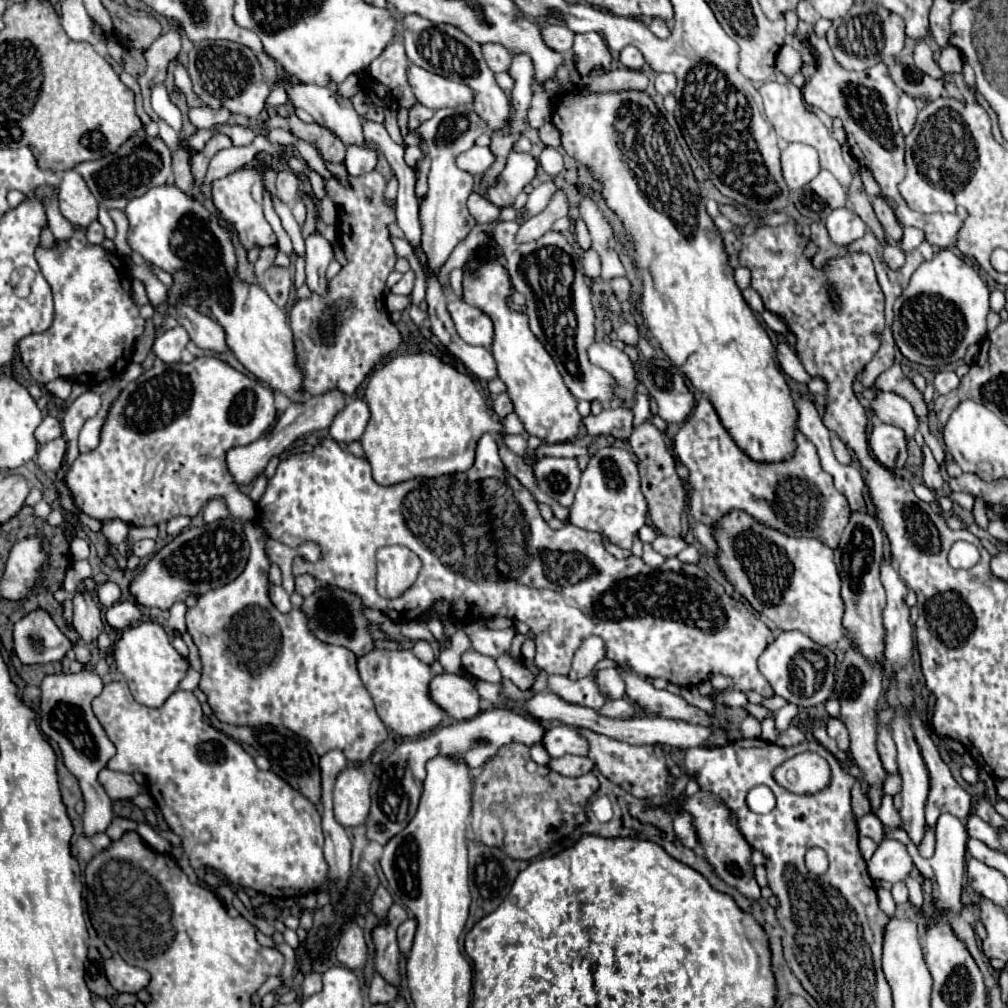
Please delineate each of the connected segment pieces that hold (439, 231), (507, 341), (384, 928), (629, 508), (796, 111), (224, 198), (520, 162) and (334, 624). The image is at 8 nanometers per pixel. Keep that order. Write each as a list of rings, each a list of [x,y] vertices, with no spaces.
[[[464,104],[458,108],[442,108],[436,110],[434,116],[418,128],[418,134],[424,138],[428,158],[430,158],[430,174],[428,174],[428,192],[420,200],[420,224],[422,224],[422,250],[426,252],[426,264],[430,264],[430,272],[438,276],[452,250],[468,236],[476,220],[466,208],[466,200],[472,194],[474,178],[468,172],[462,172],[456,166],[456,156],[474,146],[474,140],[486,132],[486,120],[478,120],[472,104]]]
[[[480,260],[476,276],[464,274],[464,302],[486,312],[496,330],[492,354],[498,364],[498,376],[506,384],[506,392],[514,404],[514,412],[522,420],[530,436],[538,436],[546,444],[558,444],[574,440],[580,434],[582,416],[576,410],[576,398],[566,388],[552,356],[544,350],[540,340],[528,328],[528,316],[512,312],[506,300],[512,292],[508,272],[500,262]]]
[[[398,904],[390,906],[390,912],[386,920],[380,920],[380,924],[372,930],[372,940],[376,946],[376,970],[380,972],[386,982],[394,984],[398,988],[400,974],[398,974],[398,944],[396,944],[396,928],[408,918],[406,910]]]
[[[602,448],[598,452],[592,454],[588,468],[582,472],[582,482],[580,488],[576,492],[576,500],[570,508],[570,524],[590,530],[590,532],[598,532],[602,536],[608,538],[608,542],[630,550],[632,548],[632,540],[634,534],[646,524],[646,500],[640,492],[640,478],[638,478],[638,468],[636,462],[632,460],[632,454],[626,448]]]
[[[766,82],[760,86],[760,96],[764,100],[764,110],[768,120],[772,122],[776,134],[786,140],[786,142],[802,142],[802,144],[810,144],[818,150],[820,154],[820,168],[830,170],[838,182],[848,188],[852,182],[852,174],[850,168],[846,166],[844,158],[842,158],[842,150],[840,150],[840,142],[836,138],[832,138],[832,134],[828,132],[828,128],[820,122],[820,118],[808,108],[808,104],[802,98],[802,92],[792,86],[792,84],[778,84],[778,82]]]
[[[242,168],[226,178],[214,180],[214,184],[212,184],[212,198],[214,198],[218,212],[222,214],[222,218],[228,224],[232,224],[236,228],[236,232],[240,234],[240,240],[244,242],[246,248],[252,248],[254,244],[258,244],[258,246],[276,244],[276,234],[272,232],[272,228],[266,222],[264,212],[262,212],[262,194],[256,198],[252,196],[252,188],[254,188],[254,184],[258,188],[258,182],[260,182],[260,172],[256,168]]]
[[[510,152],[506,168],[500,174],[500,182],[488,188],[488,200],[500,208],[512,206],[516,196],[536,174],[536,160],[524,152]]]
[[[330,586],[330,588],[318,588],[312,596],[304,598],[304,604],[302,604],[302,610],[306,612],[308,616],[308,626],[310,630],[316,634],[316,628],[328,628],[326,634],[328,634],[328,640],[332,644],[340,644],[340,646],[346,646],[348,650],[352,650],[358,658],[362,658],[364,654],[368,654],[374,646],[372,646],[372,636],[368,634],[368,620],[364,618],[362,614],[362,602],[356,594],[352,592],[346,592],[342,588],[336,588],[336,586]]]

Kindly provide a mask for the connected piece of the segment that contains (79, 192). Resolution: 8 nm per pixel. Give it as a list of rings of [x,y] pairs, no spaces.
[[[68,170],[62,176],[58,190],[60,212],[66,220],[70,220],[76,228],[86,228],[90,222],[98,218],[98,202],[88,190],[82,176],[74,170]]]

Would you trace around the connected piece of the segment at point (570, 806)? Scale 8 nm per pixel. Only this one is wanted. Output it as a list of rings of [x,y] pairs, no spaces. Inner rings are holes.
[[[508,744],[484,764],[482,774],[474,780],[472,792],[472,828],[474,836],[502,848],[510,858],[532,860],[548,852],[558,840],[570,834],[586,820],[584,806],[598,780],[592,772],[578,778],[564,778],[546,766],[536,764],[528,754],[526,744]]]

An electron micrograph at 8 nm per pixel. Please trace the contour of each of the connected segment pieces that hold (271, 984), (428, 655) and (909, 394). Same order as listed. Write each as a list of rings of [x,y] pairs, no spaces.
[[[268,978],[254,994],[252,994],[252,1004],[258,1004],[258,1000],[266,994],[266,992],[274,992],[276,988],[280,988],[282,984],[282,978]]]
[[[424,640],[416,642],[416,644],[414,644],[414,648],[412,648],[412,652],[414,652],[422,662],[426,662],[426,664],[432,664],[432,662],[434,662],[432,648],[430,648],[430,644],[428,644],[428,642],[424,642]]]
[[[894,364],[892,368],[888,368],[878,380],[876,380],[876,388],[886,390],[886,392],[896,392],[900,396],[904,396],[916,410],[916,416],[920,422],[928,424],[928,404],[924,402],[924,394],[912,384],[912,380],[908,380],[900,368],[900,364]]]

